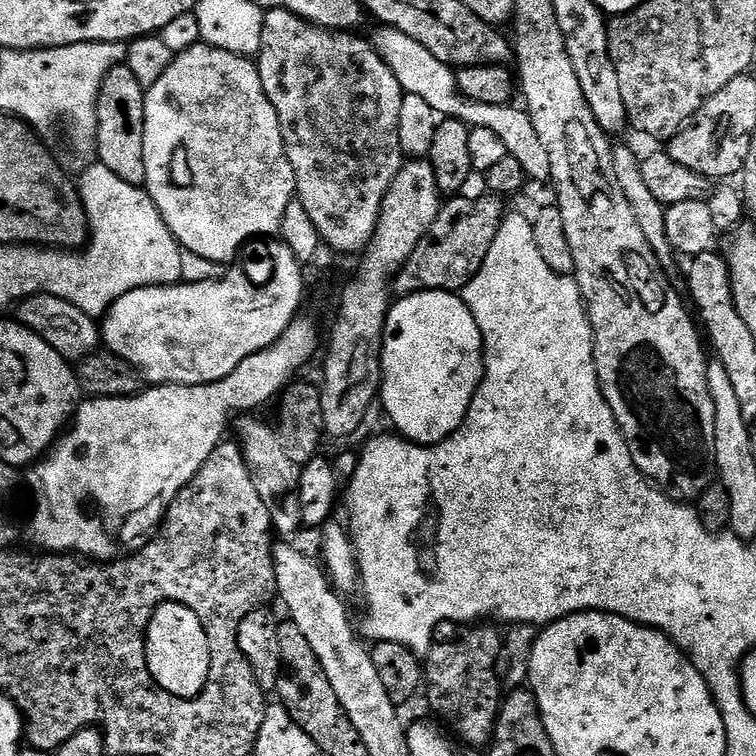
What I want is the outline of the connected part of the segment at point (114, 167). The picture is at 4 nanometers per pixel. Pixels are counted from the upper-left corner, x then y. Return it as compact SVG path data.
M120 63L111 69L101 84L97 98L97 134L95 155L106 170L118 174L123 182L143 185L146 178L144 161L144 119L146 106L144 97L146 89L140 85L138 78L128 69L127 63Z

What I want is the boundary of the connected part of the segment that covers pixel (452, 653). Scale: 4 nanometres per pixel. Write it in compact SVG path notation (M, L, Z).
M472 626L461 631L464 633L457 640L433 643L422 667L429 706L446 719L445 725L458 738L460 736L472 746L485 747L491 743L502 703L502 676L496 673L496 667L500 664L500 656L502 660L506 640L494 629L480 627L484 626Z

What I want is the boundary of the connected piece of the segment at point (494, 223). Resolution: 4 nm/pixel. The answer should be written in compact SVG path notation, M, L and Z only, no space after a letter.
M464 198L449 199L441 207L434 226L400 269L394 281L394 288L401 297L413 296L415 292L459 293L480 272L486 254L500 229L500 221L506 215L506 209L496 198L460 199Z

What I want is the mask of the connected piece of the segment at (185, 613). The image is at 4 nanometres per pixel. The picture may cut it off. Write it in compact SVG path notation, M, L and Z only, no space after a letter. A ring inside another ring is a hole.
M162 603L147 626L144 649L148 672L164 692L180 700L195 700L204 692L210 672L210 646L201 620L180 603Z

